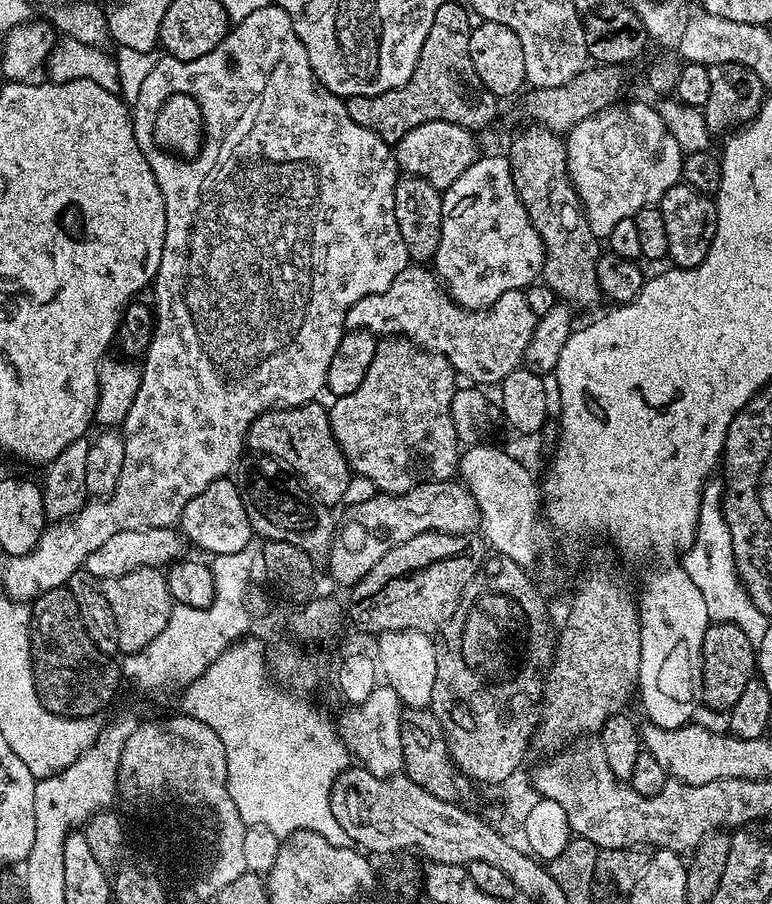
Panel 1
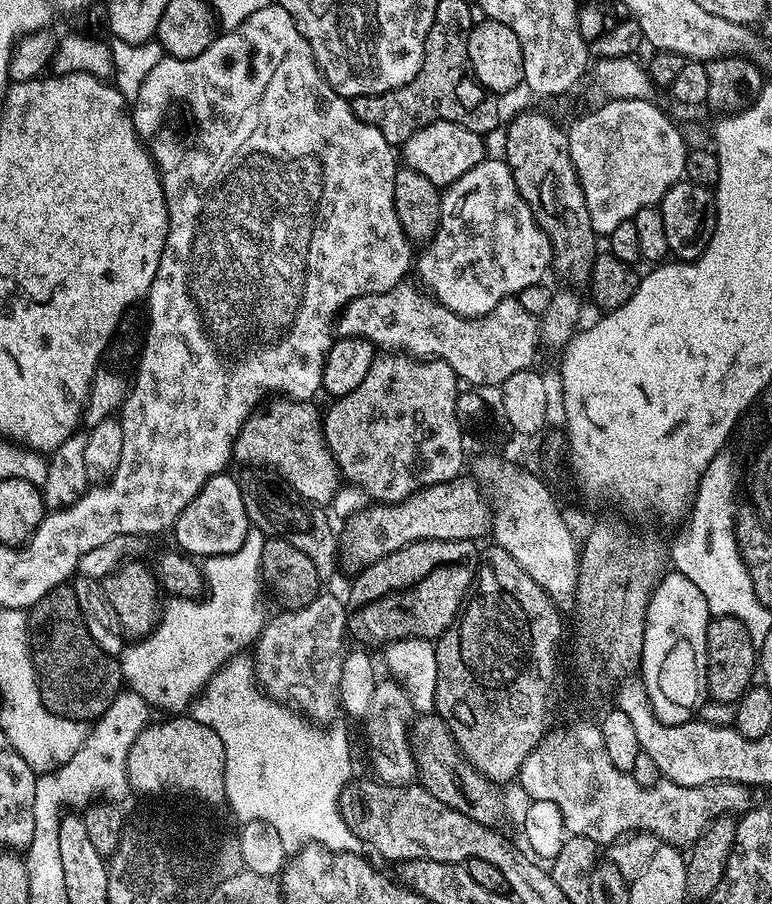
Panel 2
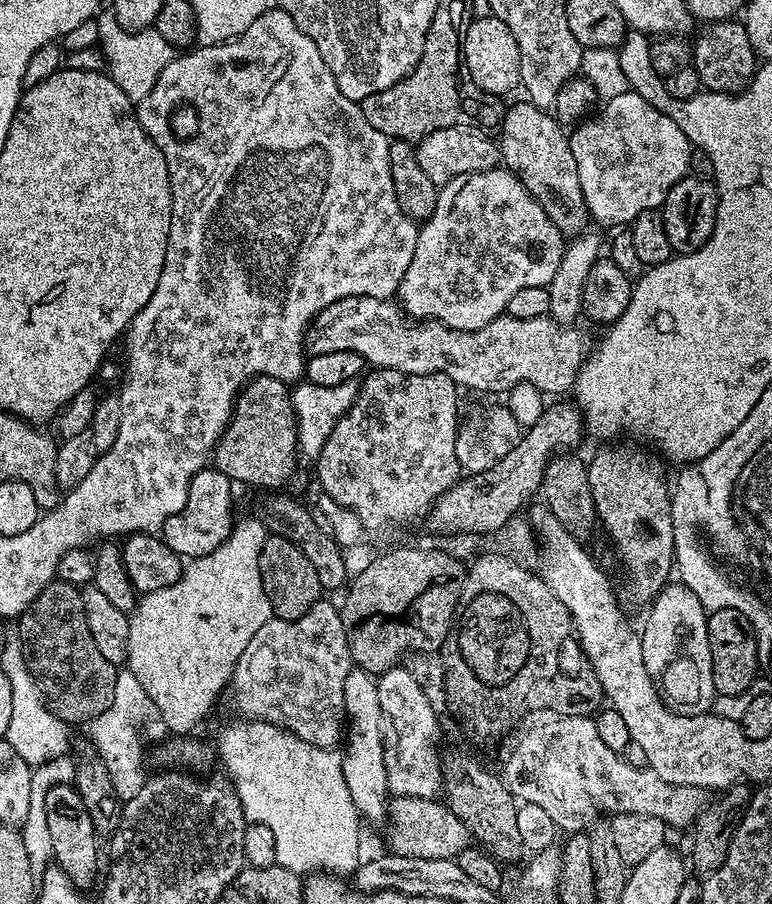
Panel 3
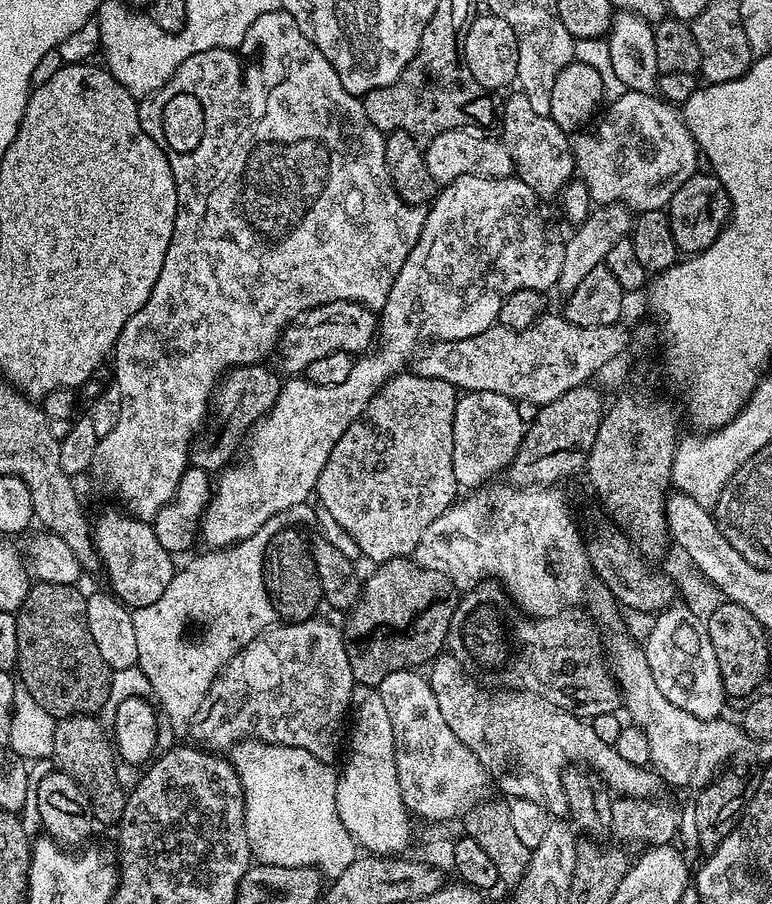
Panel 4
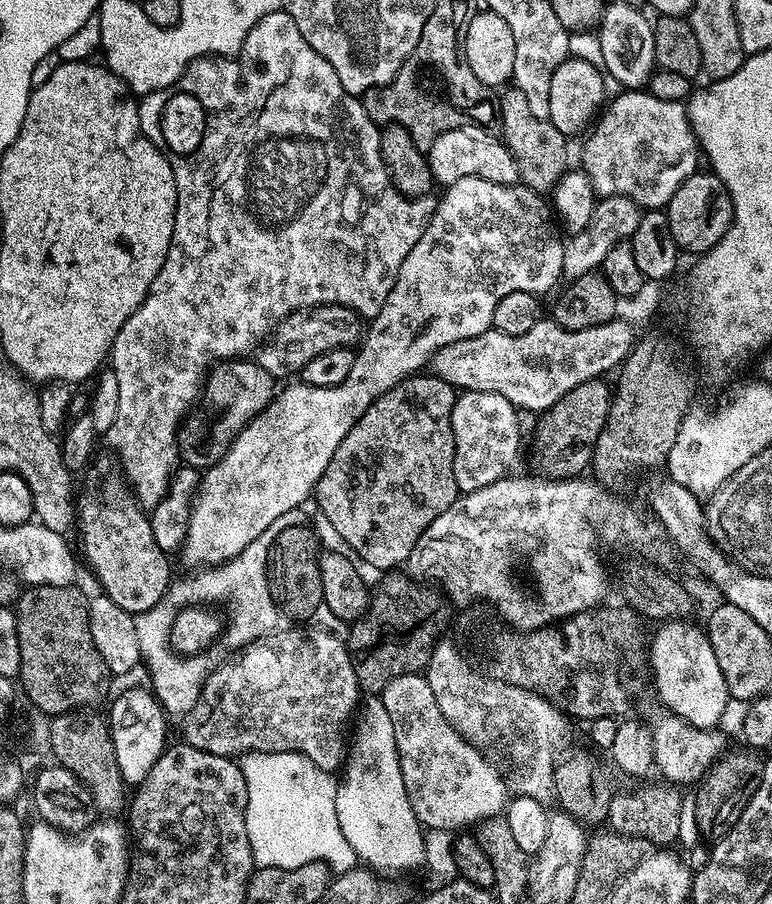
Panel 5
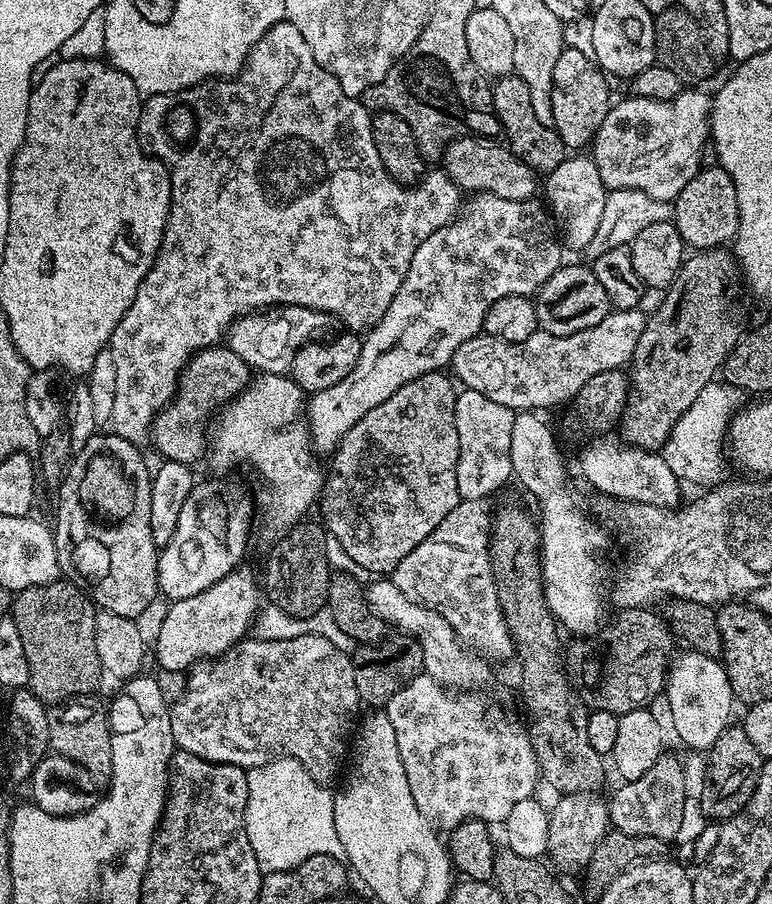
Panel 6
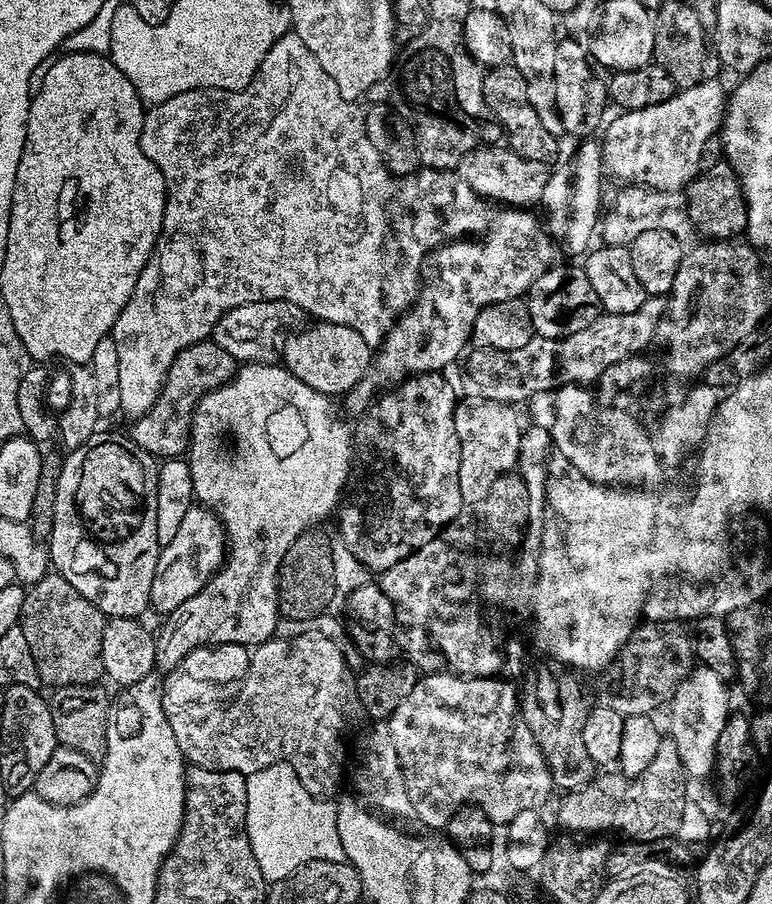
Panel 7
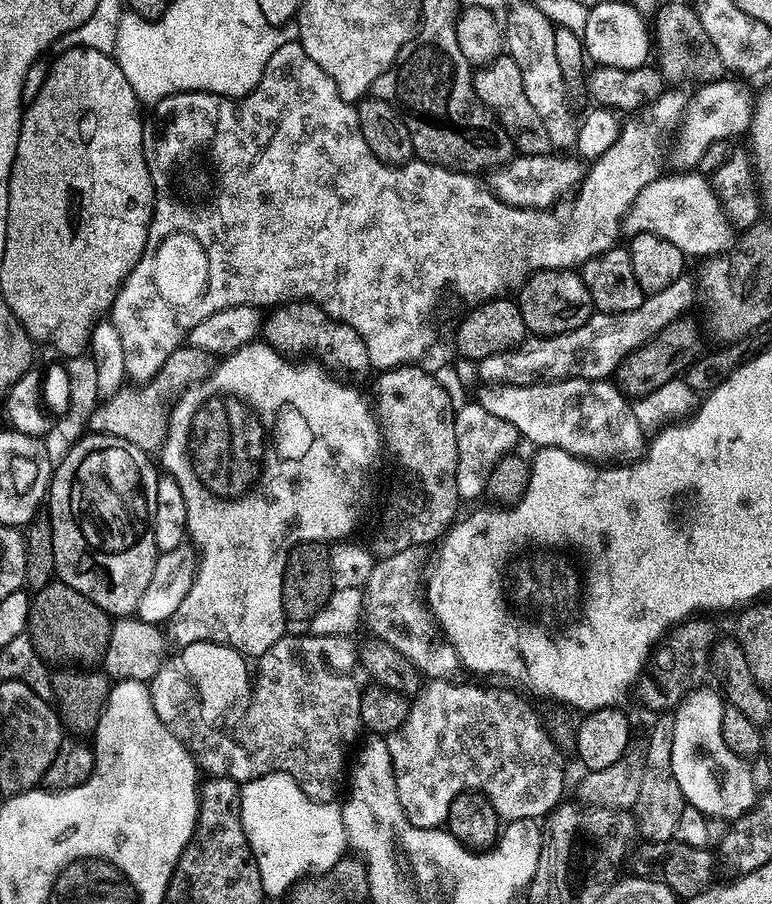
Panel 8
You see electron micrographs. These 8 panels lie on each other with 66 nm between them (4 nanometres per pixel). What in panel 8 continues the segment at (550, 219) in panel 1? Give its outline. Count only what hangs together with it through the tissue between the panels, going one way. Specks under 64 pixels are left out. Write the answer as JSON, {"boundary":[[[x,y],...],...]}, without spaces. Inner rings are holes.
{"boundary":[[[503,54],[491,63],[477,67],[472,85],[476,96],[500,121],[506,134],[510,134],[512,147],[517,153],[525,156],[547,156],[553,151],[550,134],[546,134],[546,125],[542,118],[538,118],[530,98],[526,98],[526,86],[522,86],[522,70],[518,70],[518,62],[514,62],[512,56]]]}

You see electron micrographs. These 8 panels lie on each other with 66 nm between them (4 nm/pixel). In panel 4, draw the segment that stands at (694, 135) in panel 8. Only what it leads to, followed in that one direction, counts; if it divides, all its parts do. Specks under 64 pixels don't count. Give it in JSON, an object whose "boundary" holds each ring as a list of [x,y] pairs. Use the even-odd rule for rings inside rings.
{"boundary":[[[627,91],[607,106],[608,113],[591,125],[592,132],[581,131],[572,140],[572,157],[576,160],[579,179],[584,182],[597,205],[623,204],[636,214],[661,211],[670,202],[678,186],[697,175],[697,146],[690,130],[684,125],[683,115],[659,95],[646,92]]]}

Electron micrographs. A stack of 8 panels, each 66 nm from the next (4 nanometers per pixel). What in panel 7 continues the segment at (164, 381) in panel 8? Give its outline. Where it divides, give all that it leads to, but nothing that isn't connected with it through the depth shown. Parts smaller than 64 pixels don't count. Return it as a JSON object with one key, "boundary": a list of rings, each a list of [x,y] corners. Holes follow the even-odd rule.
{"boundary":[[[210,338],[183,348],[174,358],[154,404],[131,421],[130,435],[133,442],[154,458],[179,457],[188,447],[188,431],[196,403],[201,396],[221,388],[227,380],[231,380],[236,375],[237,367],[238,361]]]}

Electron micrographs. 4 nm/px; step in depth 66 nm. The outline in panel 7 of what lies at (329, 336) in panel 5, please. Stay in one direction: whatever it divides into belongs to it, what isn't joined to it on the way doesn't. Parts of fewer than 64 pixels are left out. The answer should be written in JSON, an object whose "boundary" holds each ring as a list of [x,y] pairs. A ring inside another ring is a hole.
{"boundary":[[[285,300],[246,302],[246,306],[234,306],[234,310],[218,318],[218,322],[212,328],[210,339],[218,346],[222,346],[222,350],[226,350],[226,354],[230,354],[238,362],[270,364],[277,359],[278,341],[285,335],[286,330],[303,325],[305,320],[305,312],[294,306],[294,302]]]}

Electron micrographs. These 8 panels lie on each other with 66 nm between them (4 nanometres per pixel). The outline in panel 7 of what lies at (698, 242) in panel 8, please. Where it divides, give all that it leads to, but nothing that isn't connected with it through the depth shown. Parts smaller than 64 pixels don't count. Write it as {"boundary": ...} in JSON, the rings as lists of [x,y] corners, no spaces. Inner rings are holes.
{"boundary":[[[634,184],[631,186],[621,187],[621,192],[617,194],[607,205],[606,211],[603,213],[602,219],[599,221],[598,236],[604,244],[622,244],[631,246],[634,238],[638,238],[638,234],[643,234],[645,230],[666,230],[670,234],[681,238],[687,238],[692,232],[694,221],[688,216],[688,198],[683,191],[663,192],[657,188],[646,188],[642,184]]]}

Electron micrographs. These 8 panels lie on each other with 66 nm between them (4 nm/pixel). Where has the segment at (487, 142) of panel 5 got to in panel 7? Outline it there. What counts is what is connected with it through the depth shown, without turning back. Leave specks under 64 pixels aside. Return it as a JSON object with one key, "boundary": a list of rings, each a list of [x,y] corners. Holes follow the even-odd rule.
{"boundary":[[[507,146],[476,148],[465,156],[458,174],[480,196],[489,202],[497,200],[500,206],[536,206],[541,203],[550,168],[548,164],[522,158]]]}

